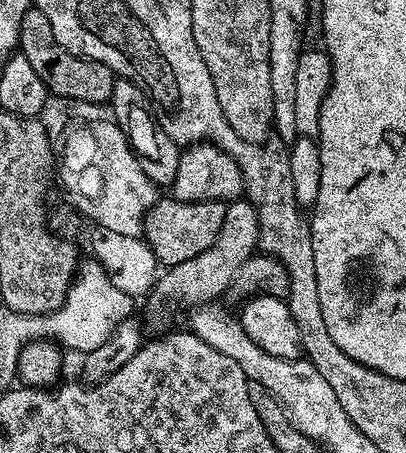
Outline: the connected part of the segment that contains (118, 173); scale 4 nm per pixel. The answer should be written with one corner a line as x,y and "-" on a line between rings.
100,120
100,130
96,130
96,138
100,138
100,150
104,150
104,158
108,158
108,182
104,182
104,198
96,202
96,215
91,219
96,226
111,228
121,236
139,238
144,233
144,214
156,203
158,187
142,172
134,152
128,147
128,136
112,120

